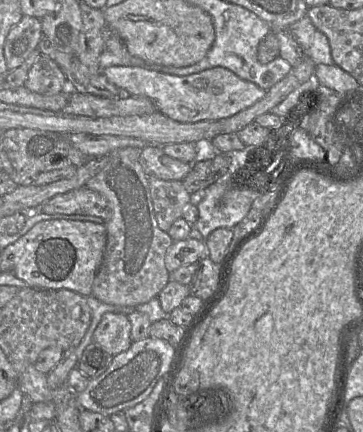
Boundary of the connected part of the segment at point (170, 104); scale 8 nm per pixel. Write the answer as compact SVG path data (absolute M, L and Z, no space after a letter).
M111 66L103 69L101 73L123 93L149 98L159 112L181 123L229 118L255 104L267 92L224 67L213 67L188 76L164 74L134 66Z

